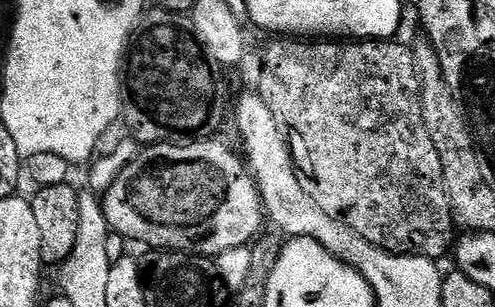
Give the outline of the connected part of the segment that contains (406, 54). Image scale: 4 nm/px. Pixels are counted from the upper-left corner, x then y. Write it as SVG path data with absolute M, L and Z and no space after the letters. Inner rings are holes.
M283 36L267 50L263 58L263 75L259 78L257 92L269 104L269 112L282 126L287 135L287 146L291 150L291 158L295 162L297 180L301 180L301 188L313 196L328 216L333 216L341 224L348 226L357 236L369 240L369 244L380 246L391 254L411 254L415 258L443 260L448 257L453 246L451 233L457 230L457 223L451 212L451 201L445 188L445 176L441 168L441 156L437 156L437 148L433 144L433 136L429 136L429 128L425 128L423 104L419 91L419 73L415 67L415 55L412 47L402 46L399 40L326 40L327 42L311 42L315 40L296 40L291 36Z

